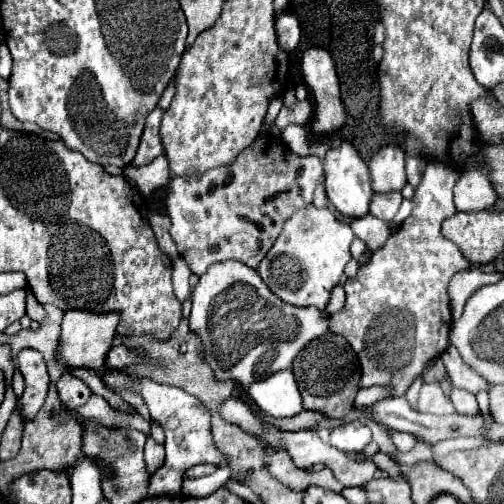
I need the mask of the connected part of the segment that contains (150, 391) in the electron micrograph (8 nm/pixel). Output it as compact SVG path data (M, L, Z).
M104 369L98 373L98 377L114 393L120 393L124 387L128 387L130 391L140 395L144 399L144 403L148 405L152 419L156 419L164 429L166 459L164 459L164 465L156 473L152 473L152 477L150 477L150 483L148 483L148 495L150 497L160 497L160 495L178 497L178 495L182 495L182 481L184 481L186 469L200 465L200 463L220 465L224 461L224 455L220 451L216 451L212 435L210 435L210 413L208 413L208 409L202 407L202 403L196 397L188 395L180 387L160 385L152 379L140 381L140 377L132 377L130 373L124 373L118 369L116 371Z

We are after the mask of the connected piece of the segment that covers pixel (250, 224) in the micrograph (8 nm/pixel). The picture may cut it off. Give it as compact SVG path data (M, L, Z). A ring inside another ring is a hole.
M262 135L254 141L254 145L244 149L242 155L238 155L236 161L230 165L212 169L204 173L202 177L192 177L192 175L186 179L174 177L168 187L166 207L172 219L170 237L174 239L180 257L190 265L192 273L196 275L202 275L208 269L208 265L226 261L226 259L238 259L240 263L256 269L264 253L268 253L268 249L274 245L274 241L282 233L284 221L294 211L312 203L312 191L322 181L322 173L324 173L324 165L318 157L298 157L292 151L288 151L288 147L282 143L280 137Z

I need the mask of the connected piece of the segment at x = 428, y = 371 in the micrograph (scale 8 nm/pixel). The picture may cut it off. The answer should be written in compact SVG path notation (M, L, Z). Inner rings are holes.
M436 357L436 359L434 359L434 361L424 369L422 379L424 379L424 383L428 383L428 381L432 383L432 381L442 381L444 375L446 375L446 367L444 367L442 359Z

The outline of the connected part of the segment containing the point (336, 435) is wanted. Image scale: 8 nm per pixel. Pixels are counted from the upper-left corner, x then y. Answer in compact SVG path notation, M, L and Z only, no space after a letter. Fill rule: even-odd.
M350 421L332 429L330 445L344 453L350 453L350 451L362 451L370 441L372 441L372 433L368 425L364 425L362 421Z

